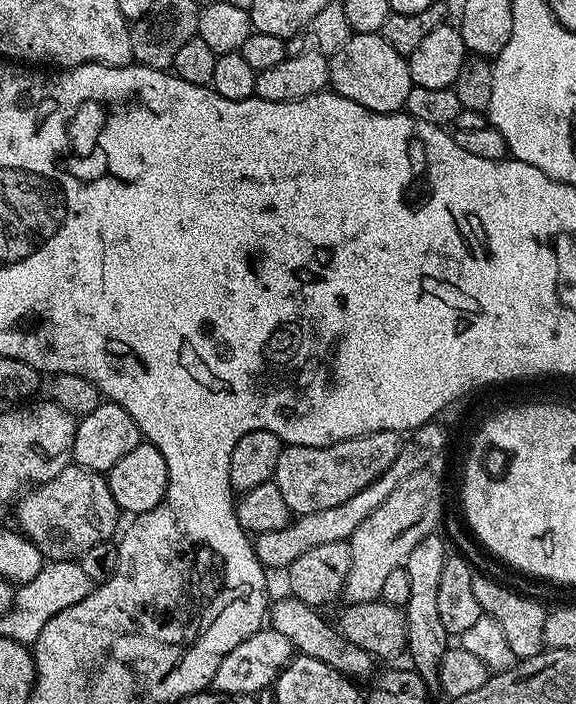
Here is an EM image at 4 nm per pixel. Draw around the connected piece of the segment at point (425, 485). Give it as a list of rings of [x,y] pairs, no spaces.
[[[432,470],[415,472],[374,510],[354,534],[347,540],[350,546],[348,573],[344,579],[342,596],[348,604],[361,604],[379,600],[382,585],[393,570],[404,567],[410,550],[422,542],[422,538],[437,531],[436,523],[444,512],[444,488]]]

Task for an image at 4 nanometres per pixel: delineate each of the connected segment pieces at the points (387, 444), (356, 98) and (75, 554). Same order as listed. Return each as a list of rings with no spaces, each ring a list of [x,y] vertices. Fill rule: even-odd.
[[[375,432],[369,436],[355,436],[342,442],[334,442],[330,446],[298,446],[289,444],[281,447],[278,454],[278,466],[274,483],[278,490],[282,490],[282,498],[286,506],[296,516],[314,514],[314,510],[327,510],[330,506],[339,506],[346,502],[346,498],[354,498],[358,490],[370,486],[374,478],[378,478],[398,458],[398,450],[402,443],[402,436],[399,432]]]
[[[379,32],[353,34],[342,50],[328,57],[328,82],[331,91],[375,112],[401,111],[414,87],[406,57],[398,54],[398,50],[394,50]]]
[[[75,466],[62,470],[58,478],[25,491],[15,508],[19,531],[38,546],[45,561],[79,561],[90,546],[111,541],[117,535],[116,523],[122,519],[107,479],[101,473]]]

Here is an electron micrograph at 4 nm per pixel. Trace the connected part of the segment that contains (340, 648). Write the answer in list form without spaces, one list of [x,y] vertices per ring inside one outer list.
[[[284,594],[281,600],[273,599],[270,604],[270,626],[285,636],[286,642],[290,642],[299,655],[318,658],[318,662],[326,662],[326,666],[338,670],[353,682],[361,682],[368,675],[371,677],[377,671],[374,657],[362,650],[362,646],[354,646],[354,642],[343,636],[335,623],[327,624],[320,615],[312,605],[291,594]]]

